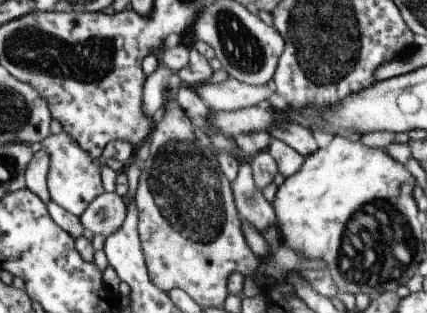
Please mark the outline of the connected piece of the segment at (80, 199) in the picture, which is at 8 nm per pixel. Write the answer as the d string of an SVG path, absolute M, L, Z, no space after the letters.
M62 131L58 135L50 134L41 143L44 151L50 153L50 165L47 175L47 187L51 200L60 207L80 217L82 212L105 191L100 179L101 159L92 159L68 133Z

